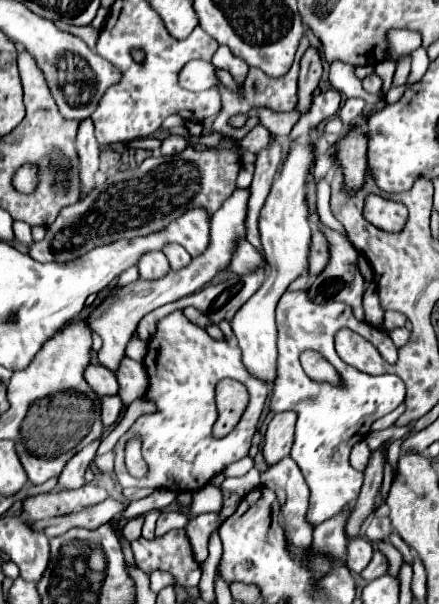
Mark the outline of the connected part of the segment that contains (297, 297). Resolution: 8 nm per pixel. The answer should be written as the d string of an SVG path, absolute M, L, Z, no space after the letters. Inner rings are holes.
M286 291L280 297L276 307L276 323L278 323L278 347L282 349L282 363L278 363L276 381L270 397L268 411L282 413L282 411L296 411L296 437L292 445L290 457L298 463L308 487L310 487L310 507L308 507L308 523L312 527L340 515L346 507L354 505L358 499L358 491L362 487L364 475L350 467L350 451L354 439L364 439L370 433L370 427L376 419L384 417L386 413L394 411L404 401L404 383L396 375L368 375L350 365L346 365L336 349L334 349L334 335L342 327L348 327L360 333L366 341L370 341L380 355L388 363L396 363L396 345L388 337L384 329L376 329L364 321L358 321L350 305L346 303L328 303L318 305L308 299L308 291ZM304 349L318 351L330 365L342 375L342 387L330 387L330 383L314 383L300 365L300 353Z

